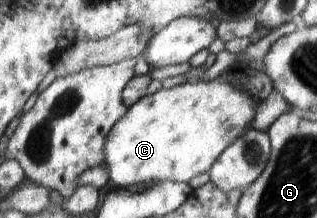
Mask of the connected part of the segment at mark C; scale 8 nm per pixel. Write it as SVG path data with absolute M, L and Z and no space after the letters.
M221 78L186 82L168 89L163 87L154 94L145 95L128 108L106 140L104 166L109 174L109 187L126 190L134 186L140 193L151 182L189 183L198 174L209 172L222 152L243 134L253 120L256 108L257 102L251 94L240 91L235 84Z

